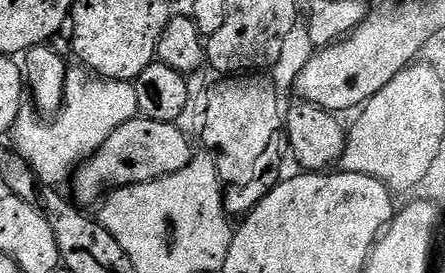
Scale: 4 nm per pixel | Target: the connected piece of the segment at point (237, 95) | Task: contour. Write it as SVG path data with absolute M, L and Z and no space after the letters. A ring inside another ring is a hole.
M234 74L217 81L218 84L208 89L203 100L205 125L201 128L201 136L205 139L204 147L212 153L213 161L217 163L217 173L224 185L225 211L248 214L279 182L277 167L281 164L281 148L283 152L283 96L277 92L269 74Z

